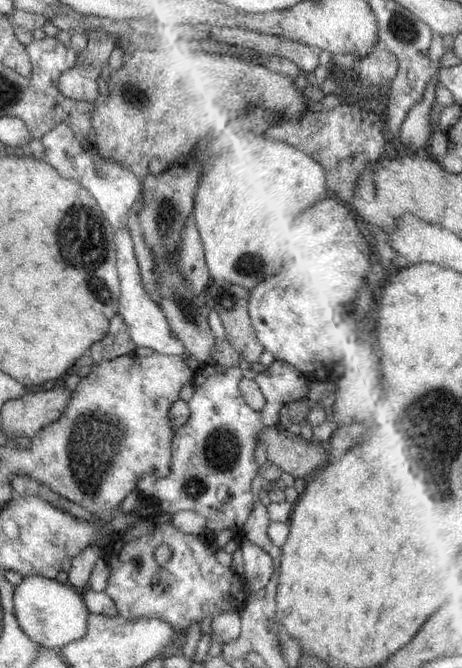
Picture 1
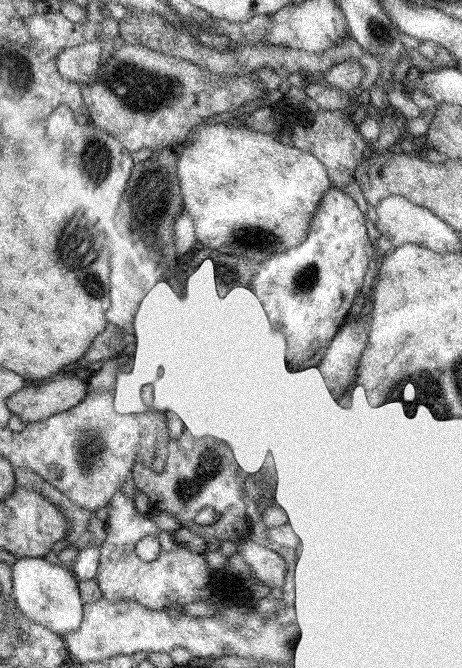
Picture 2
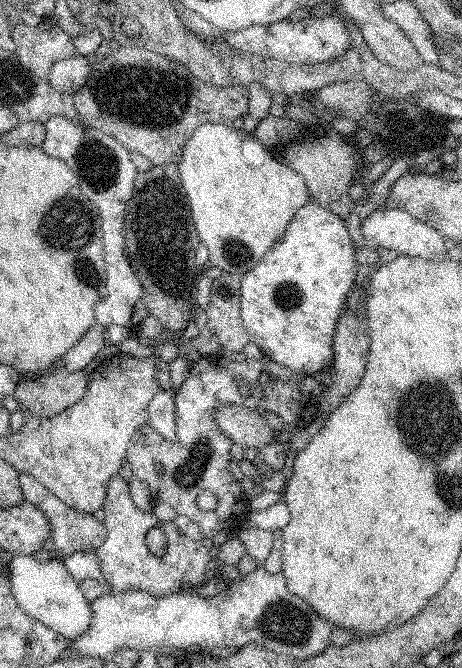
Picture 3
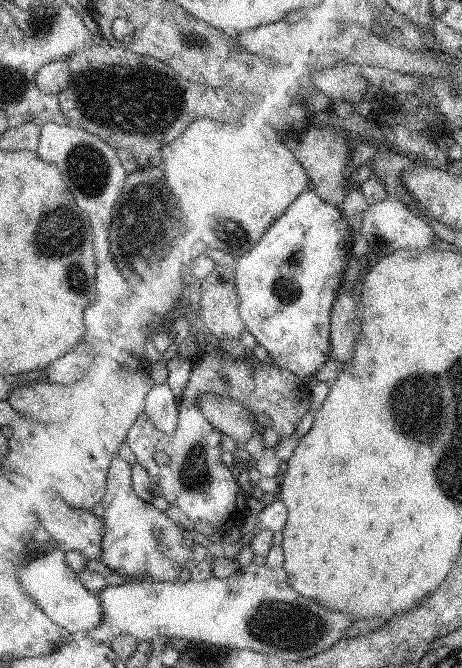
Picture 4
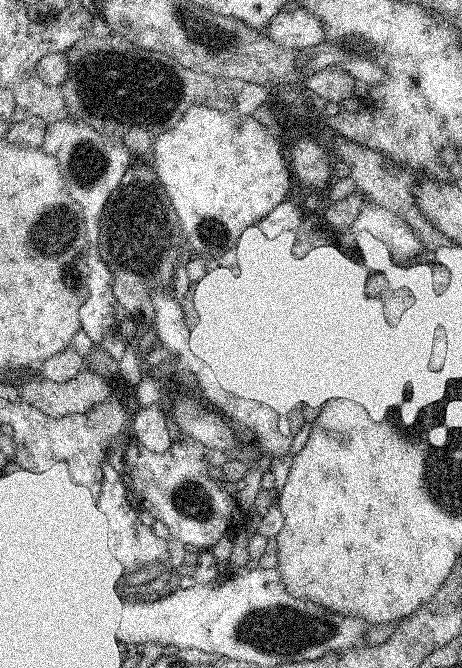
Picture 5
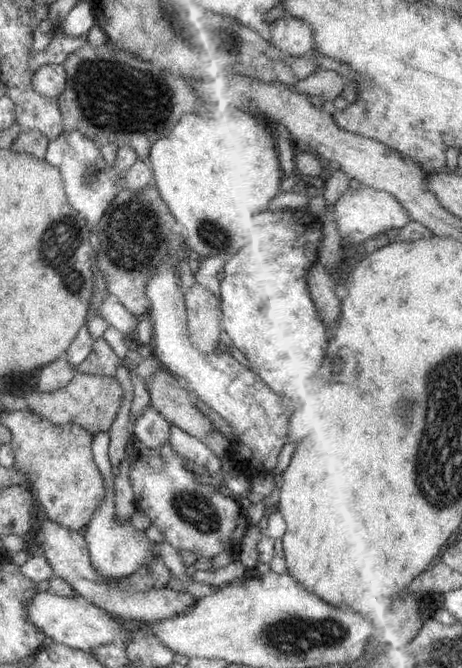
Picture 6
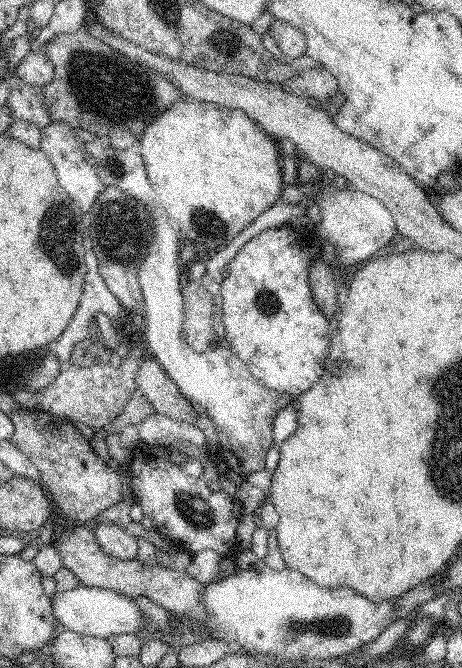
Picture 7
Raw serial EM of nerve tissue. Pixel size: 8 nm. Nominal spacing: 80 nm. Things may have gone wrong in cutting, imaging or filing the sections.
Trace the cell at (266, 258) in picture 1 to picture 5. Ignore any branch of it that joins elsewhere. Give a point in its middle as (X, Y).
(224, 175)

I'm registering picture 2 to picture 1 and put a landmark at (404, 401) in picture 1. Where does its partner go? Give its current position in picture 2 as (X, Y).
(389, 391)

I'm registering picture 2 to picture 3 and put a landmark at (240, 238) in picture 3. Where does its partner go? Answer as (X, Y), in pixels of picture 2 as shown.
(246, 218)

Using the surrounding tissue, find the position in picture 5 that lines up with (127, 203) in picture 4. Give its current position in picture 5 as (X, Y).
(127, 195)

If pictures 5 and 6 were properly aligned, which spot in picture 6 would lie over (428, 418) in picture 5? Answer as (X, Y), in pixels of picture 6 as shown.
(426, 413)

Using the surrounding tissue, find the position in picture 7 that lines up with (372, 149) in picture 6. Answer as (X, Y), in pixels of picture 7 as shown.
(371, 158)

